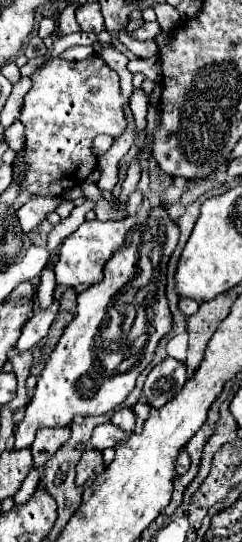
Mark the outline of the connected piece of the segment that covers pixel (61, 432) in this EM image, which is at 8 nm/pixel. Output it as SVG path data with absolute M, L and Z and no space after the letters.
M40 428L36 432L36 440L30 446L34 468L42 470L48 458L40 458L40 456L52 456L68 438L70 438L70 428Z

